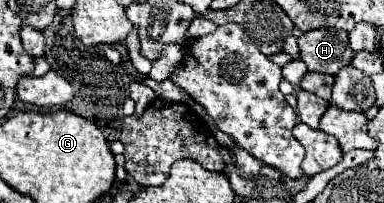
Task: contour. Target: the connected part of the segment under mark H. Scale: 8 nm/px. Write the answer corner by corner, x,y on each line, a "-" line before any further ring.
311,30
297,38
297,44
299,58
307,64
307,68
323,74
337,74
355,54
349,46
345,30

